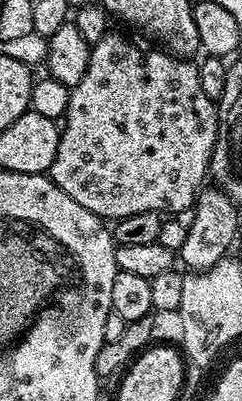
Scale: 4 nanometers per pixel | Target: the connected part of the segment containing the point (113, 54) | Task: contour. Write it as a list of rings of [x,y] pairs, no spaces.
[[[109,32],[104,38],[93,43],[89,68],[85,68],[85,76],[81,76],[81,84],[71,87],[69,108],[61,122],[57,156],[53,156],[49,177],[62,192],[104,220],[137,216],[137,212],[157,212],[164,216],[178,216],[183,210],[194,207],[195,198],[204,183],[208,181],[211,157],[219,131],[219,111],[216,103],[211,102],[209,96],[205,96],[205,91],[201,89],[199,67],[190,57],[169,54],[159,48],[146,54],[137,43],[130,42],[123,34],[115,33]]]

